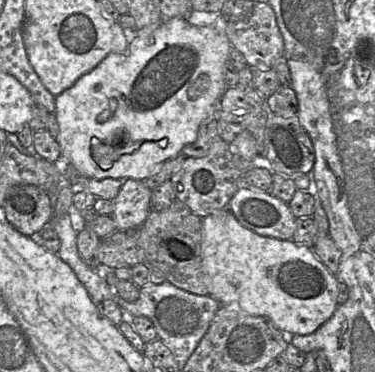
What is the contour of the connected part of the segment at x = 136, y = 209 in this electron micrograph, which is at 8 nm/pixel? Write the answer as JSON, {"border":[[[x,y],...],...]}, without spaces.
{"border":[[[127,179],[114,199],[112,216],[117,230],[139,228],[148,218],[151,207],[150,189],[144,180]]]}

